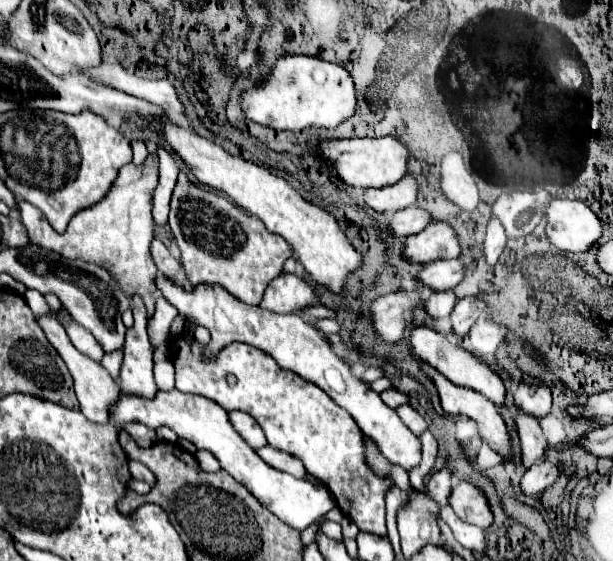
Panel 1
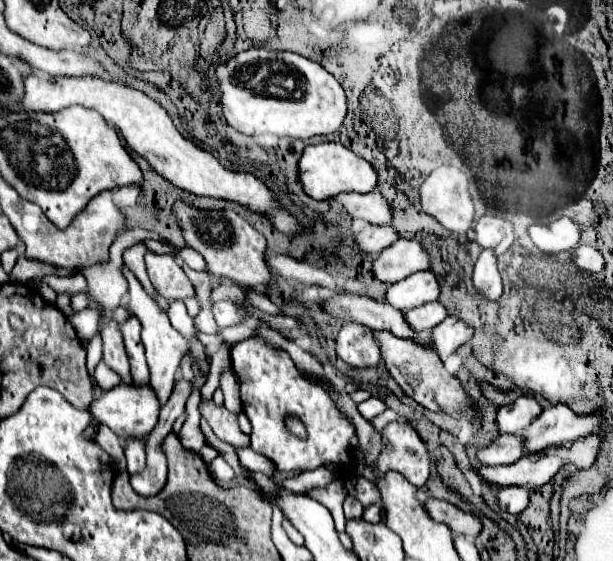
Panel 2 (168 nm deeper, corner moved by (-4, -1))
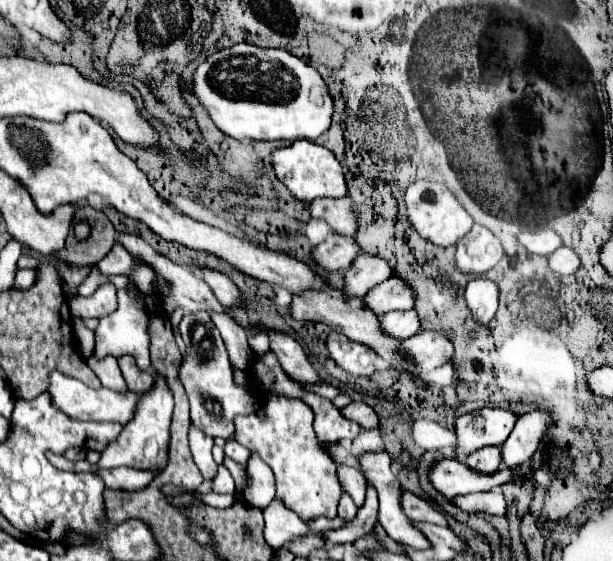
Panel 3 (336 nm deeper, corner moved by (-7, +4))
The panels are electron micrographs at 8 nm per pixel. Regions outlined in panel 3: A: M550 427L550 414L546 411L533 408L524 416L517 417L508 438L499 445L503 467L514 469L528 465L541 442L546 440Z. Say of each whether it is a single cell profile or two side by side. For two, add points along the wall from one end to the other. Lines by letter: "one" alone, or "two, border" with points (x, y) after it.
A: one

